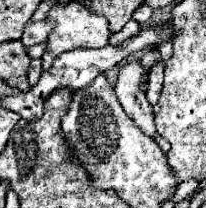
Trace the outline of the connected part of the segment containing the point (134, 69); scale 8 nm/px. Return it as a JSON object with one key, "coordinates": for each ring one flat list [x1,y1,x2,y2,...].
{"coordinates":[[130,61,120,69,118,83,116,83,116,97,124,111,130,115,134,123,140,125,152,139,156,139,156,125,152,115,152,105,146,99,146,93,140,89,140,81,148,77,148,71,142,69,138,61]]}

